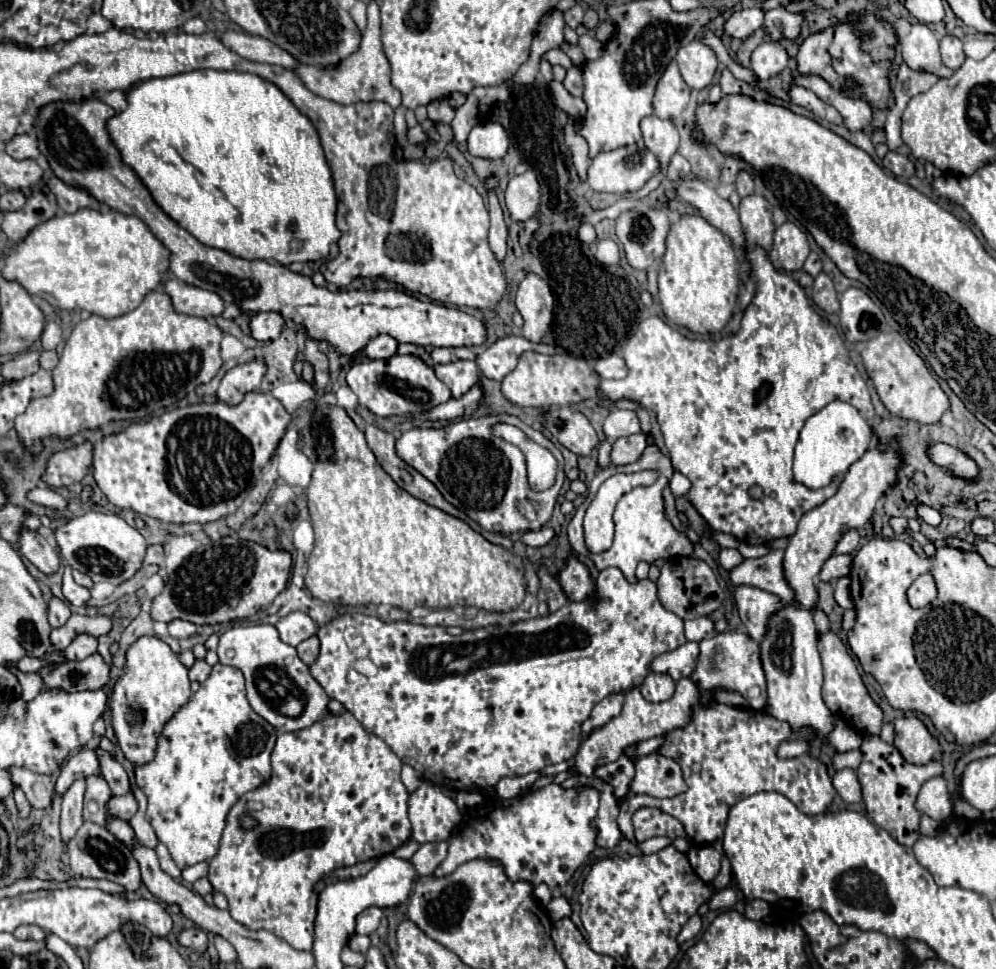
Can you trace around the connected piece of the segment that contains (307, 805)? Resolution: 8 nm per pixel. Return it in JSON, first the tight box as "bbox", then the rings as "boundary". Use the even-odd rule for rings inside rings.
{"bbox":[208,714,410,950],"boundary":[[[328,714],[324,720],[314,722],[314,726],[298,730],[298,732],[288,732],[288,734],[280,734],[276,740],[276,746],[272,750],[272,776],[268,782],[264,782],[262,786],[246,792],[238,804],[230,810],[228,814],[228,822],[226,828],[222,832],[222,840],[220,840],[220,848],[216,852],[216,856],[210,860],[208,866],[208,880],[214,886],[216,892],[222,892],[228,900],[228,910],[230,916],[240,922],[242,926],[246,926],[248,930],[268,930],[274,932],[278,938],[286,940],[292,948],[296,950],[312,950],[312,942],[314,942],[314,920],[316,920],[316,906],[318,906],[318,894],[314,892],[314,884],[320,882],[324,876],[328,876],[330,872],[344,868],[344,866],[354,866],[356,862],[366,862],[366,860],[374,860],[386,854],[392,854],[396,848],[400,848],[404,842],[410,840],[410,820],[408,820],[408,790],[400,780],[400,768],[402,762],[398,760],[398,756],[394,756],[394,752],[390,752],[390,746],[378,738],[376,734],[370,734],[362,728],[362,724],[350,714]],[[292,786],[300,786],[304,792],[298,796],[298,800],[290,798],[290,788]],[[244,800],[260,800],[264,802],[264,808],[260,812],[252,812],[250,816],[258,822],[254,828],[246,830],[242,828],[242,816],[244,816]]]}

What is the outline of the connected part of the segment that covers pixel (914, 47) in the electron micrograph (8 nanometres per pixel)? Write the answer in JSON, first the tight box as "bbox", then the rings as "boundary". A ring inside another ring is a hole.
{"bbox":[900,24,942,72],"boundary":[[[912,24],[910,32],[900,40],[900,52],[912,70],[938,72],[942,66],[938,38],[926,24]]]}

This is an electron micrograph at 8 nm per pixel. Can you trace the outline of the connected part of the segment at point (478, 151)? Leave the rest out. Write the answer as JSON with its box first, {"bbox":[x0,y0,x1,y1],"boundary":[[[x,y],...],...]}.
{"bbox":[468,122,510,160],"boundary":[[[496,122],[474,126],[468,134],[468,152],[472,156],[496,160],[506,154],[508,144],[510,144],[510,138],[506,130]]]}

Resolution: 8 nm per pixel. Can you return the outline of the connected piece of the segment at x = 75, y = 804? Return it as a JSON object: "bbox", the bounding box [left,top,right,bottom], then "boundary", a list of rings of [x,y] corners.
{"bbox":[60,778,86,842],"boundary":[[[80,778],[80,780],[72,782],[72,786],[62,796],[62,822],[60,822],[60,832],[62,832],[62,840],[64,842],[70,842],[74,838],[74,832],[84,822],[82,820],[84,790],[86,790],[86,780]]]}

